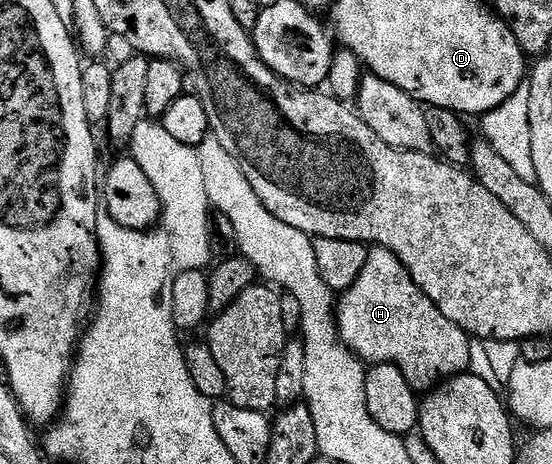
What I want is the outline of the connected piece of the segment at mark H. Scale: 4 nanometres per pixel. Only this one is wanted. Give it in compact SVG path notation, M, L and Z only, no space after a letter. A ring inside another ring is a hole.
M381 246L369 249L366 264L358 280L354 280L350 289L339 295L334 309L336 327L340 338L348 345L348 349L368 364L393 362L402 372L402 376L406 376L412 389L417 392L431 391L445 380L463 374L469 369L471 346L469 334L462 328L458 328L454 320L446 320L446 316L442 316L440 309L424 295L422 288L414 284L410 272L404 267L402 260L394 256L392 250Z

